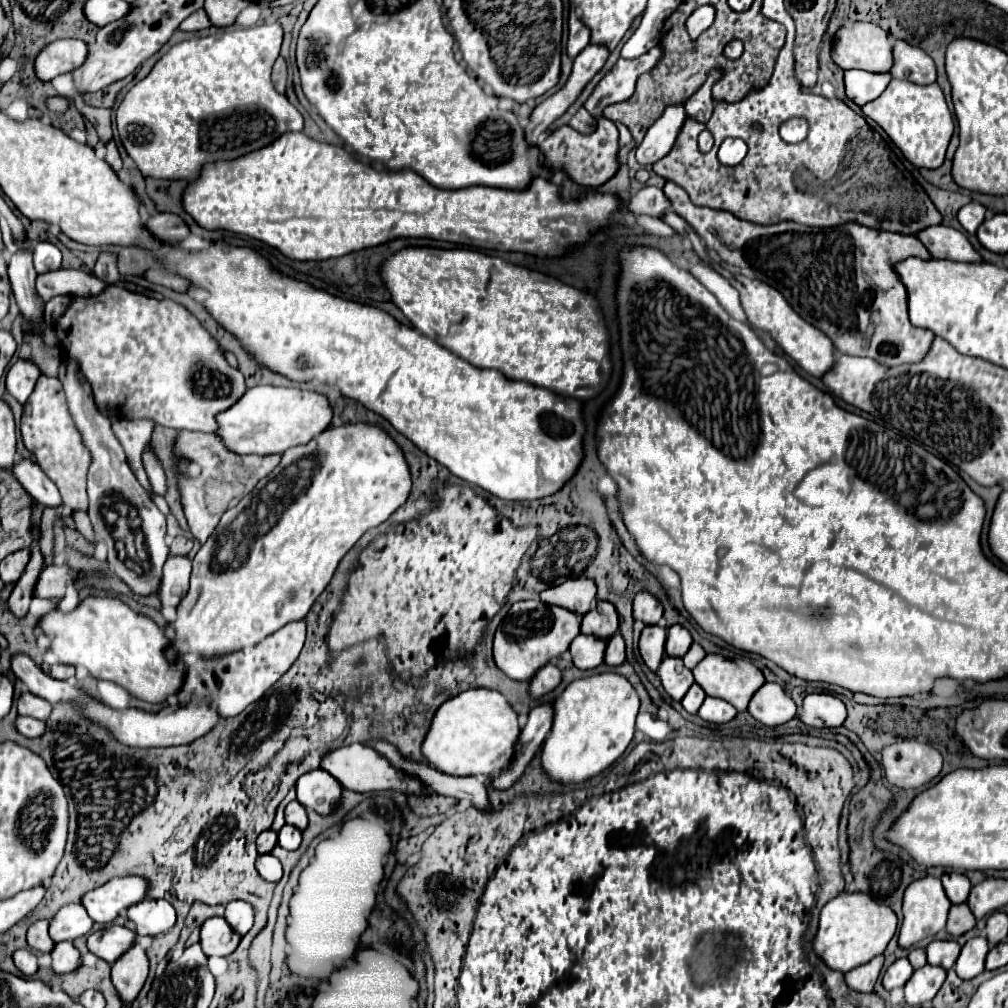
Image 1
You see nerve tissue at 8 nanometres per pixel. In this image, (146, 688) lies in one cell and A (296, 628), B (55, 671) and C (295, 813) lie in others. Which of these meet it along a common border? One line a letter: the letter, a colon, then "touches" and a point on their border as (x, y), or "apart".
A: touches (182, 676)
B: touches (69, 664)
C: apart

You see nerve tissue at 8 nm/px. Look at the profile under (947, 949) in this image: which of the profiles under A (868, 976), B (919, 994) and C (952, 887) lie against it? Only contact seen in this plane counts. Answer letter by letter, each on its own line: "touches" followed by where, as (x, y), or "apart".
A: apart
B: touches (937, 966)
C: apart

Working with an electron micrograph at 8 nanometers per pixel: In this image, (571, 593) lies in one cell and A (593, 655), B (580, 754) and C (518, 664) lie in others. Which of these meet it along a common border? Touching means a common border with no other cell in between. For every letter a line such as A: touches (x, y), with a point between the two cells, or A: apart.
A: apart
B: apart
C: touches (559, 606)

